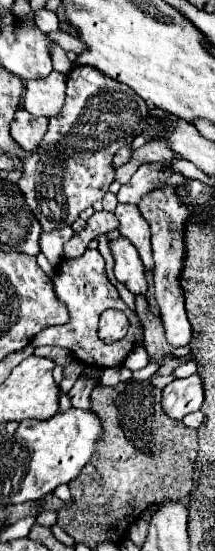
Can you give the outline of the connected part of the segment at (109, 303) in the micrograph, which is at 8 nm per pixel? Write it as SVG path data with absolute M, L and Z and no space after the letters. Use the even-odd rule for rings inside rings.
M85 250L85 254L81 258L75 260L63 260L59 266L57 276L53 278L53 286L55 286L55 294L57 298L67 306L69 310L69 322L63 326L49 326L45 330L41 330L35 338L33 338L33 346L61 346L73 352L73 356L77 360L81 360L83 364L95 366L95 368L111 368L111 366L123 366L127 354L135 348L135 336L143 334L143 326L137 318L137 314L121 300L117 288L109 282L107 272L105 272L105 260L101 256L99 250ZM107 308L117 308L123 310L131 322L129 326L129 334L125 338L121 338L115 344L105 344L99 340L97 336L97 322L99 322L99 314Z

